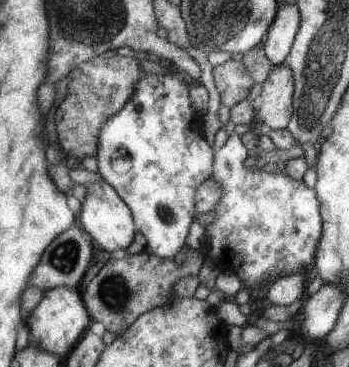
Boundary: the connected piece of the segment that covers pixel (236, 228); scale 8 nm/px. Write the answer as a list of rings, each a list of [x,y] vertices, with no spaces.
[[[235,132],[228,136],[227,142],[216,150],[216,174],[213,178],[222,184],[224,194],[214,208],[215,221],[205,227],[202,240],[205,256],[219,267],[220,272],[234,272],[247,285],[257,286],[268,283],[273,276],[303,271],[313,262],[317,242],[321,238],[320,202],[315,198],[315,189],[309,190],[303,180],[298,181],[277,171],[274,174],[262,172],[259,166],[246,168],[243,165],[248,156],[248,147]]]

